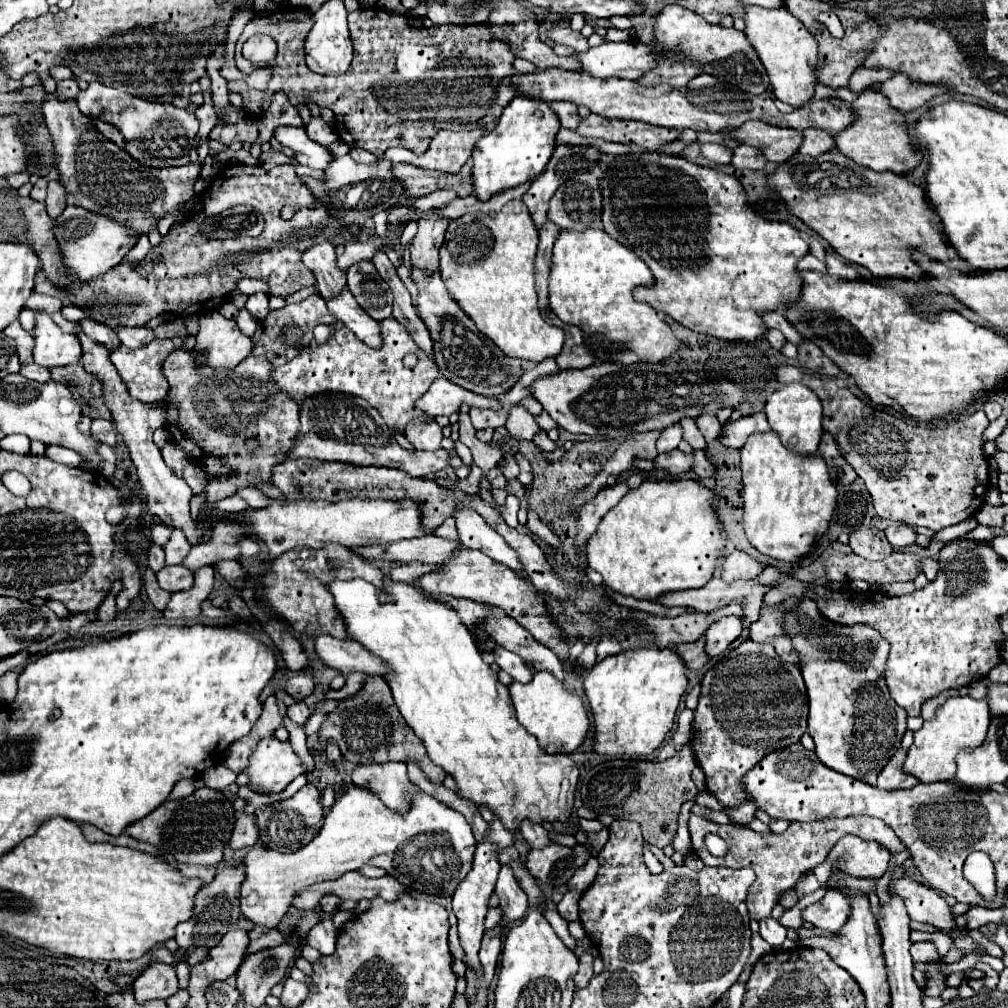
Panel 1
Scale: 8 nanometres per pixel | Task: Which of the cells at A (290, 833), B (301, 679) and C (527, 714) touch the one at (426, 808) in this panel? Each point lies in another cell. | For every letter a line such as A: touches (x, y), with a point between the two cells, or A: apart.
A: touches (299, 847)
B: apart
C: apart

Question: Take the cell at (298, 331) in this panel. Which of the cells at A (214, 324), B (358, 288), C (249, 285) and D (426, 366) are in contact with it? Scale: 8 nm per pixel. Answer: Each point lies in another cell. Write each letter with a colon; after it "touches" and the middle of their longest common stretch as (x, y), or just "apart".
A: touches (252, 345)
B: apart
C: apart
D: touches (291, 359)

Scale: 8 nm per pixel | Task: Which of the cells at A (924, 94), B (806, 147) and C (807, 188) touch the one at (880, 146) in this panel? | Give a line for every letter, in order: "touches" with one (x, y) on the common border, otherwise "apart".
A: touches (888, 102)
B: touches (833, 140)
C: touches (867, 167)

